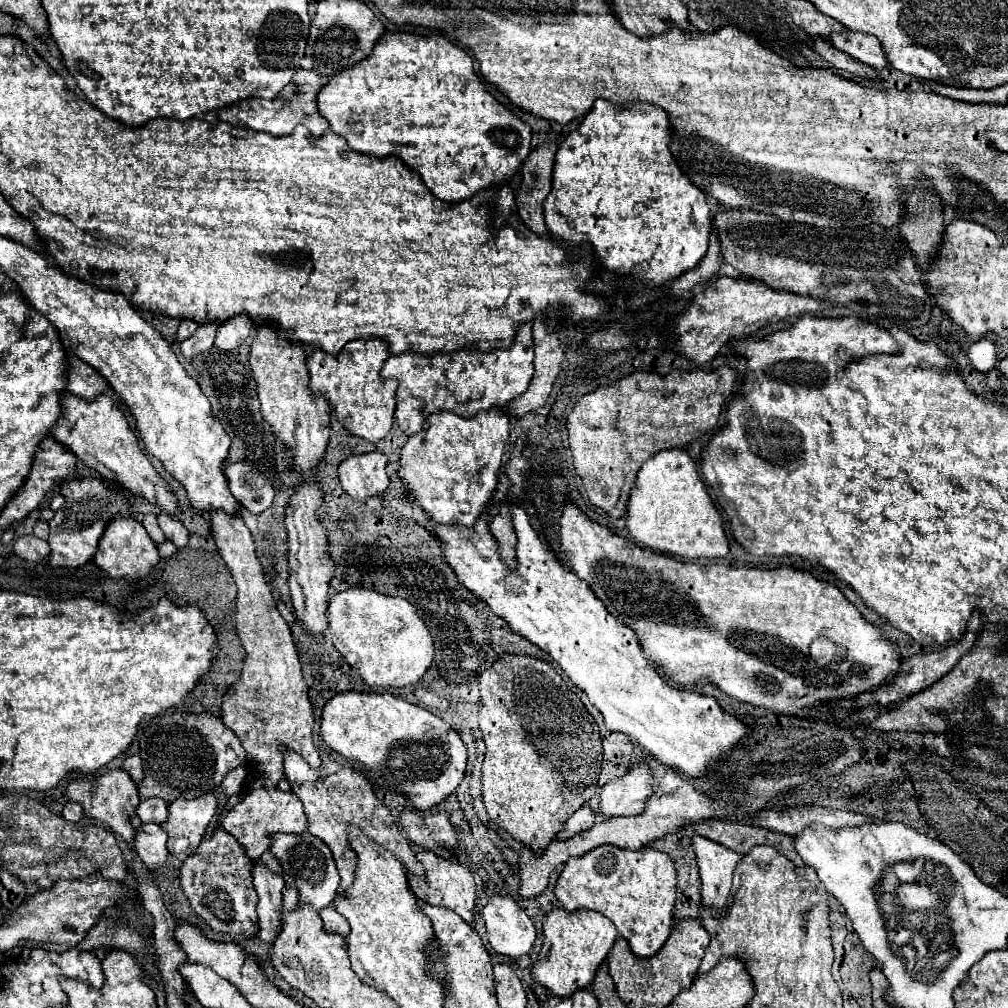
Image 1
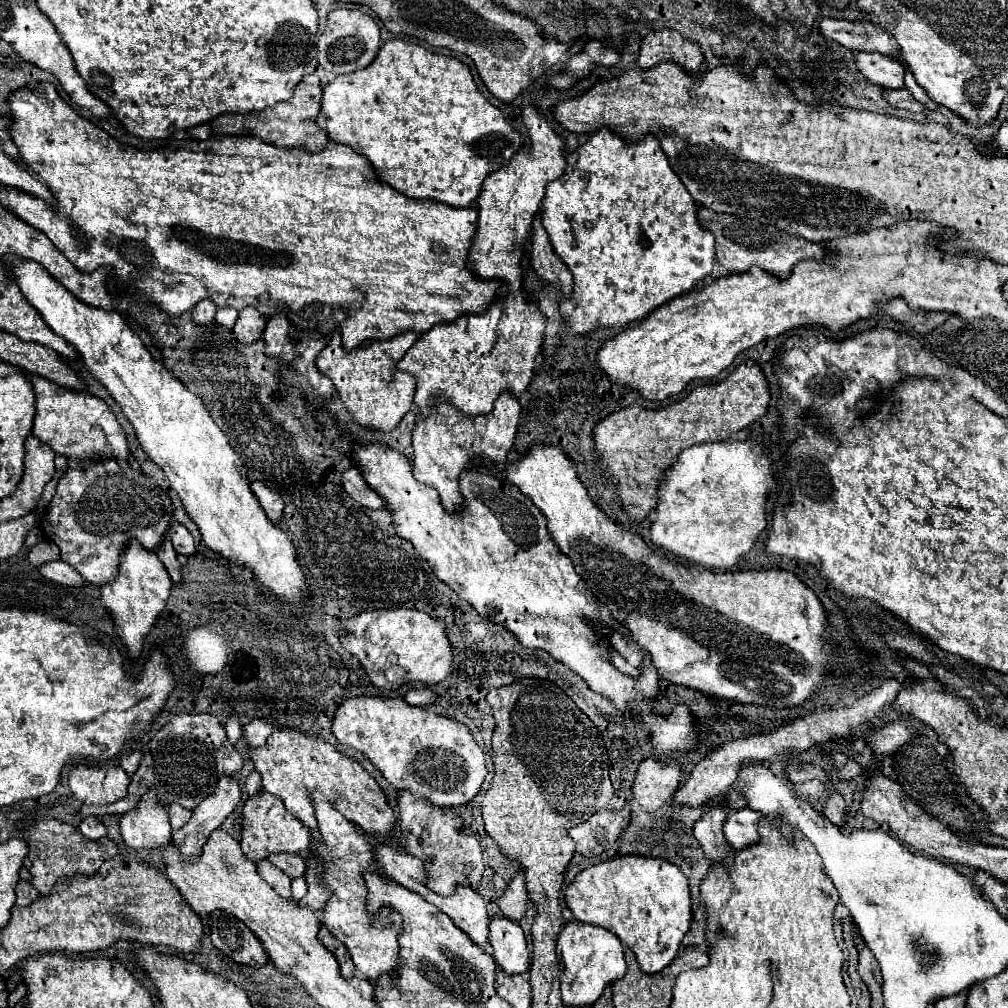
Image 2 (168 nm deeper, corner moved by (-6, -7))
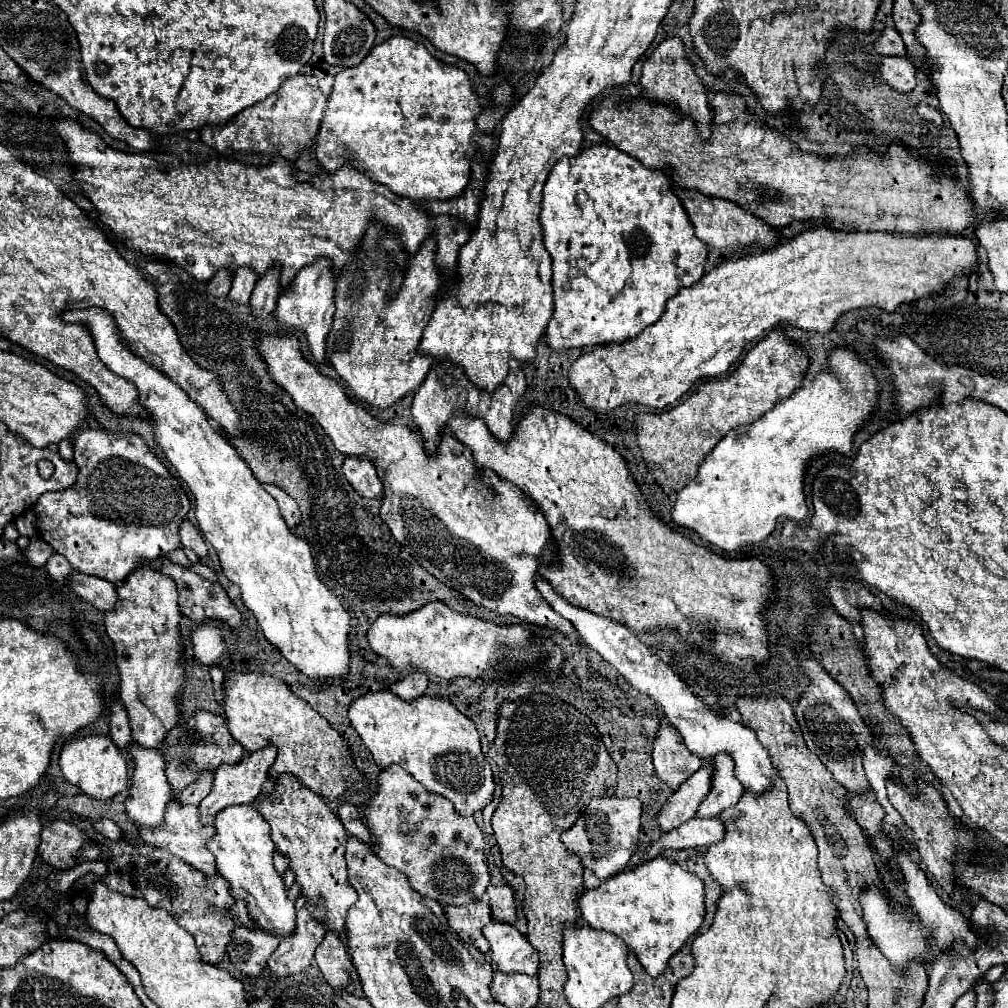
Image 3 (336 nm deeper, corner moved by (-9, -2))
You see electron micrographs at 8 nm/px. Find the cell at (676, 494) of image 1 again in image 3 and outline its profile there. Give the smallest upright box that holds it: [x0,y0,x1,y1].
[672,349,878,553]

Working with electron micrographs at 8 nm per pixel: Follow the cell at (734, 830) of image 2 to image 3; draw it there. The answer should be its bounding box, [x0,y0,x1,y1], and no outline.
[630,817,726,867]

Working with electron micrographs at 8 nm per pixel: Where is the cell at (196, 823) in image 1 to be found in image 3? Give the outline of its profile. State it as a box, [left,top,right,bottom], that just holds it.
[198,745,276,825]

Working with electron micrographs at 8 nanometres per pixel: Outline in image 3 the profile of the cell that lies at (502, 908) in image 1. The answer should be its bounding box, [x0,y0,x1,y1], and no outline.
[482,921,538,975]

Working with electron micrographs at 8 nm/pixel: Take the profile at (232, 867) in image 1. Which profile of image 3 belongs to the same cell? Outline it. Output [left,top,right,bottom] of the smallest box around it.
[228,927,278,977]

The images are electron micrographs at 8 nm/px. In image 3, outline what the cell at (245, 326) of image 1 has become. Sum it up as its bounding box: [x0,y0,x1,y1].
[250,269,278,317]

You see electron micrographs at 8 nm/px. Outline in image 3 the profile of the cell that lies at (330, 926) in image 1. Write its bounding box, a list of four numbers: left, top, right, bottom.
[316,931,362,995]

